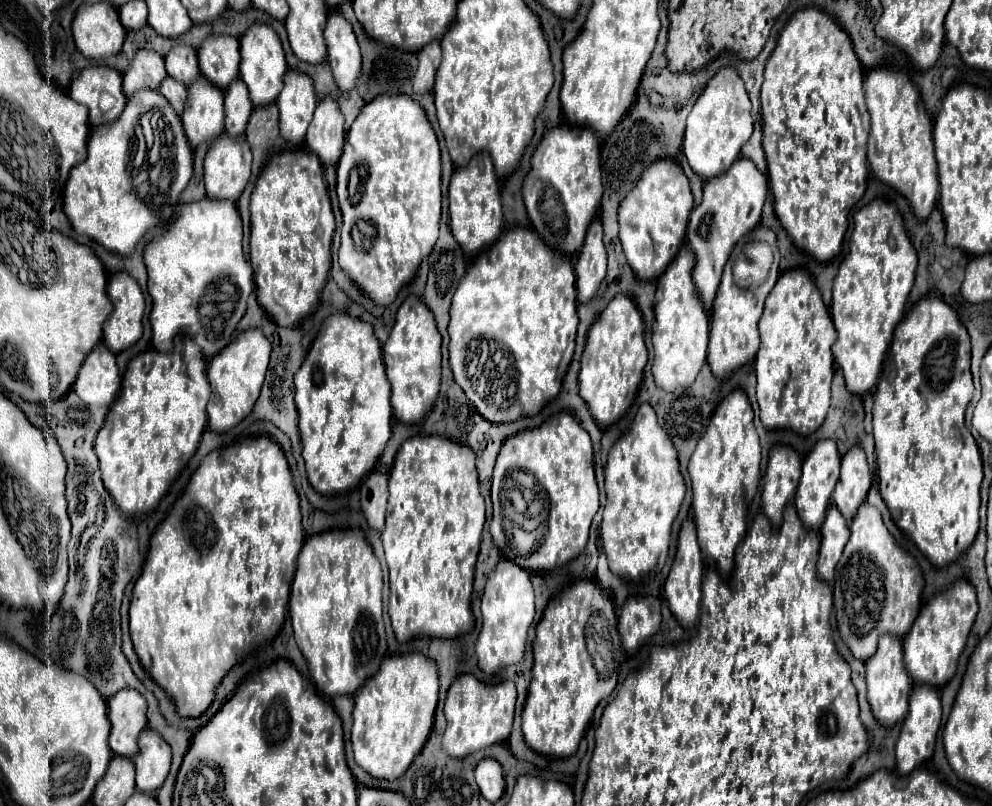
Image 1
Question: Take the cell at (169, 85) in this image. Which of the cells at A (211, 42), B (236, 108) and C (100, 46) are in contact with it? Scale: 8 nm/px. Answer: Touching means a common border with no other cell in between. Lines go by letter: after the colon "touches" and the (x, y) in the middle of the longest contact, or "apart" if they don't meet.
A: apart
B: apart
C: apart

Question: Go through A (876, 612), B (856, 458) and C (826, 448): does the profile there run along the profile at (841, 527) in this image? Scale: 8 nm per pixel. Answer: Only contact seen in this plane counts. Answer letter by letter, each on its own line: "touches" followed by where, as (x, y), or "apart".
A: touches (842, 553)
B: touches (840, 512)
C: touches (824, 517)

